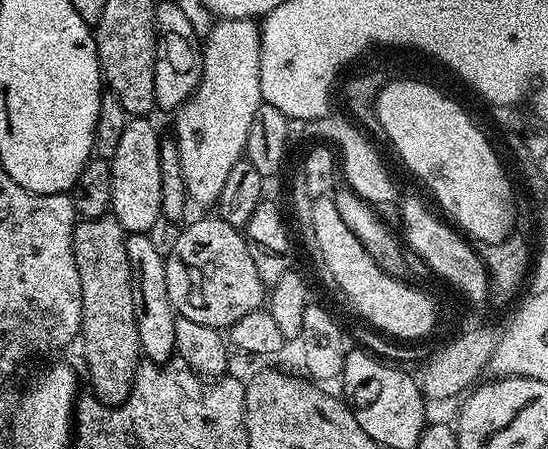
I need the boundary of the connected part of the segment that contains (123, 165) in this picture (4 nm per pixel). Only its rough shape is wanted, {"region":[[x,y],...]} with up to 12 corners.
{"region":[[130,119],[111,158],[111,213],[126,234],[161,216],[159,147]]}

